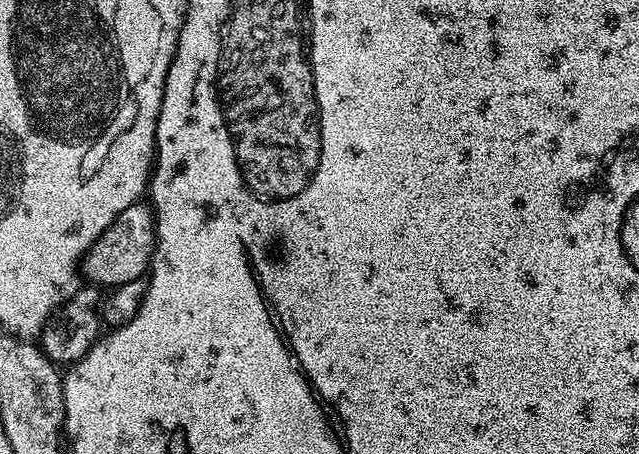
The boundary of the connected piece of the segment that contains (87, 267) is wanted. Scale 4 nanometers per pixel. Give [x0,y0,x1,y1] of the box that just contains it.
[82,201,156,288]

